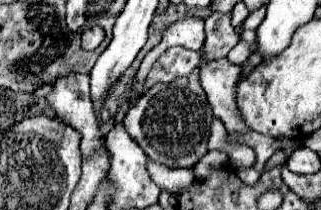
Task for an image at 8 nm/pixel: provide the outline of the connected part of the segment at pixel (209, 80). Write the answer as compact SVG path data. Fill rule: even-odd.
M201 54L199 64L199 80L209 96L209 104L213 108L213 114L223 120L225 128L229 132L247 132L245 122L241 120L235 104L235 90L241 76L241 66L229 62L227 58L219 60L207 60L205 54Z

